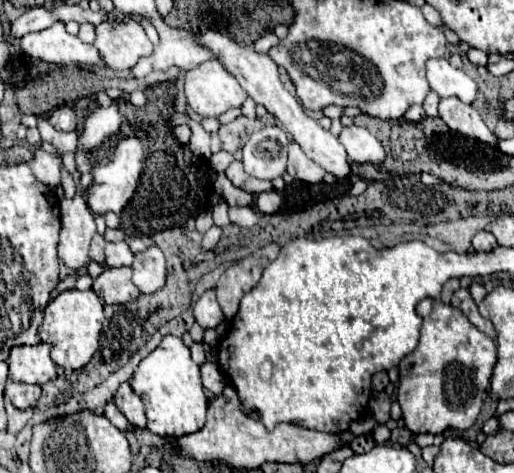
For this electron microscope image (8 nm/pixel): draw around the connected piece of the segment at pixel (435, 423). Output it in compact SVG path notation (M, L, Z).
M424 298L416 312L422 316L424 324L420 328L420 342L416 350L402 358L400 370L400 386L398 386L398 402L402 406L402 416L406 428L414 434L444 434L446 430L468 430L482 408L486 388L492 378L492 370L496 364L496 342L480 332L460 310L450 304L442 304L436 298Z

